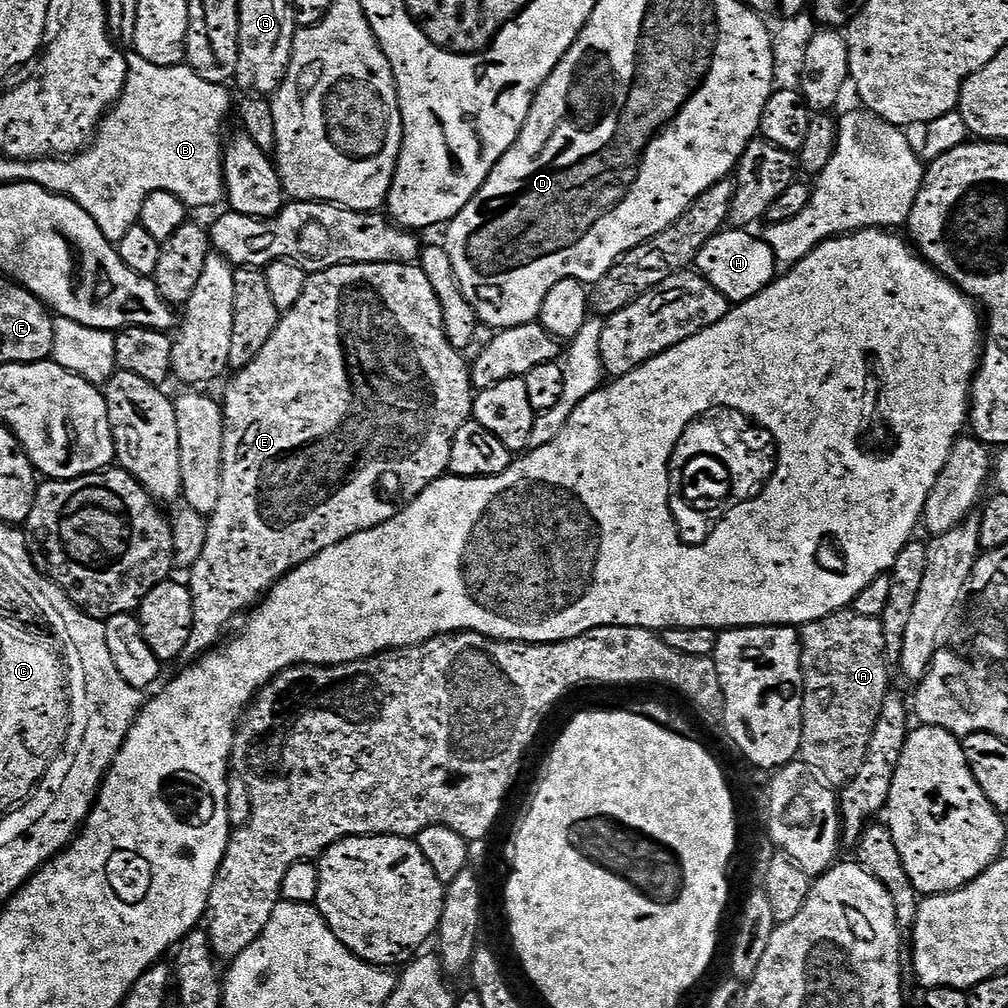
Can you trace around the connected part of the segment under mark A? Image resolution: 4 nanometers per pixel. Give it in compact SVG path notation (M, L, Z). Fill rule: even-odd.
M851 610L832 612L826 618L803 625L800 634L800 665L804 675L804 713L802 714L802 742L799 759L822 783L839 790L858 774L868 753L882 702L890 695L886 658L886 638L883 623L877 618L862 618Z

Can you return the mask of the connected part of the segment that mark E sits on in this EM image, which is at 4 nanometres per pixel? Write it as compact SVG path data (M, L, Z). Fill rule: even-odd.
M419 263L411 264L339 264L333 268L327 268L321 272L311 273L306 282L306 290L302 290L302 298L298 298L298 302L294 302L294 306L289 312L283 313L278 322L278 326L274 326L274 334L270 334L266 346L262 346L258 358L254 358L254 362L250 362L250 366L239 369L235 373L236 376L228 384L228 389L222 395L222 407L224 410L224 437L222 438L222 494L218 498L218 506L212 511L212 515L208 517L208 533L206 534L206 547L202 550L202 558L198 558L198 562L194 562L194 566L190 570L190 578L187 577L186 583L192 590L192 601L194 602L194 626L190 634L190 642L186 642L186 650L184 656L188 658L199 658L205 652L217 647L221 643L220 635L224 632L224 627L235 618L236 615L247 613L272 588L279 580L286 575L287 572L293 572L299 564L306 562L310 558L314 558L326 550L330 546L334 546L338 542L342 542L346 538L350 538L359 532L370 530L379 524L385 524L390 518L394 518L400 512L404 505L408 504L418 494L422 494L422 490L426 490L433 482L439 480L441 476L448 472L448 463L450 462L450 446L452 445L452 436L458 434L458 430L462 427L472 414L472 401L474 399L474 389L472 387L472 374L470 364L463 359L461 352L454 350L454 346L450 346L450 342L446 338L446 330L442 326L442 306L438 306L438 294L434 294L434 286L430 286L430 278L426 278L426 274L420 269Z

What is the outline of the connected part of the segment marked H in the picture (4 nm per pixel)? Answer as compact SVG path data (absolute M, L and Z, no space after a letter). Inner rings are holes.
M729 227L720 231L714 238L710 238L710 242L706 242L706 246L702 246L700 251L702 257L702 263L698 268L700 275L733 305L762 294L762 290L771 286L778 275L774 250L765 239L759 235L751 236L750 233L748 230Z

